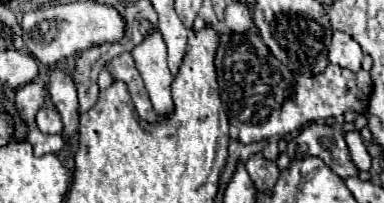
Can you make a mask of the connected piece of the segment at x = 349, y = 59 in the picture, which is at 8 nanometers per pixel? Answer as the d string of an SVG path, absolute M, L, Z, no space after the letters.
M335 31L331 47L329 47L329 61L333 65L339 65L343 69L349 69L349 71L357 73L361 69L363 51L349 35L345 35L341 31Z

